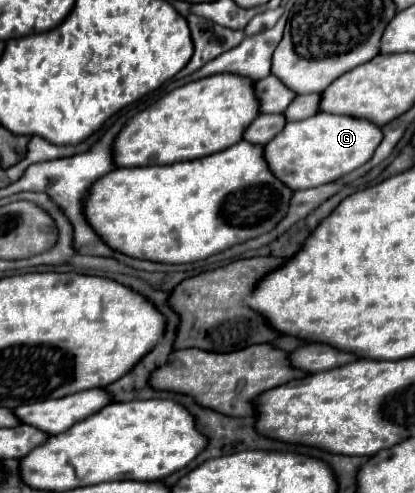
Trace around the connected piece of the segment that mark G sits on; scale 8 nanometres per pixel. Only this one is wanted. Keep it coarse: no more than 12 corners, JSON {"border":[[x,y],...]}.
{"border":[[321,112],[265,146],[273,174],[305,190],[363,166],[371,120]]}

